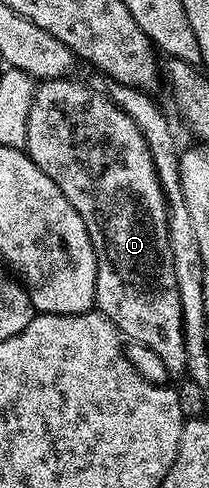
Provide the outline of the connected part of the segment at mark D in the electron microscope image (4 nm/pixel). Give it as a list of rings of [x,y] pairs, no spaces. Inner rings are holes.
[[[75,76],[55,77],[49,81],[40,81],[36,86],[36,94],[30,107],[30,119],[26,123],[26,139],[28,140],[26,152],[30,160],[38,166],[66,195],[70,207],[82,215],[82,223],[86,223],[86,235],[90,235],[90,243],[94,247],[96,256],[96,304],[95,308],[104,313],[116,324],[116,328],[129,342],[137,341],[140,345],[145,345],[166,368],[172,373],[183,374],[188,367],[186,357],[186,343],[184,342],[184,324],[182,323],[182,299],[178,299],[178,279],[174,279],[174,259],[170,251],[170,239],[168,238],[168,204],[164,198],[162,187],[158,183],[158,175],[154,167],[154,159],[150,155],[150,147],[138,131],[134,119],[126,115],[113,103],[103,92],[95,93],[84,81],[75,81]]]

